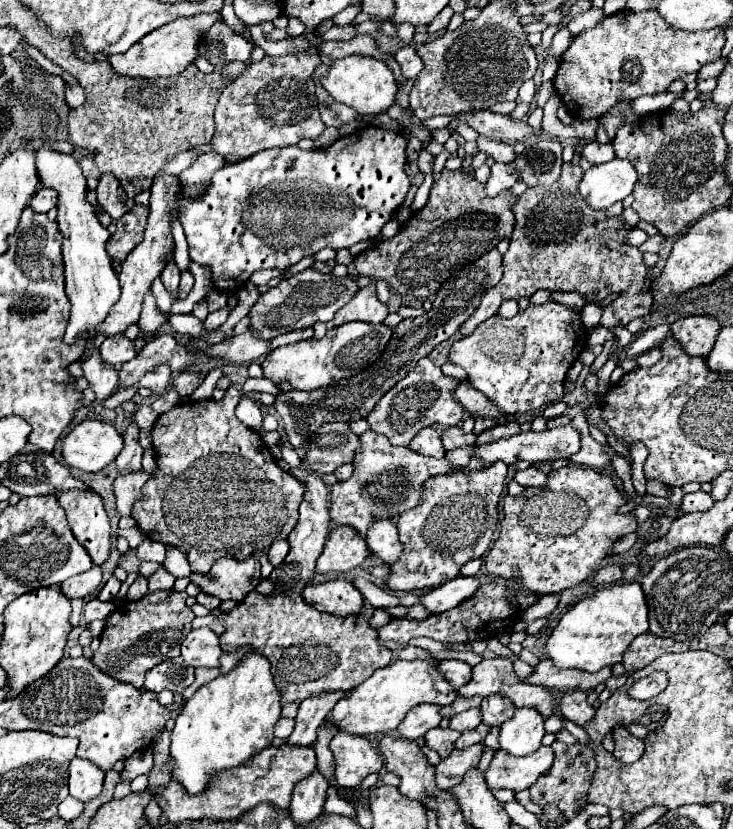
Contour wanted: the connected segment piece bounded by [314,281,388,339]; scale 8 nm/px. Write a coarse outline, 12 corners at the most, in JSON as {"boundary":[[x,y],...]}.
{"boundary":[[374,281],[360,289],[332,321],[314,325],[314,339],[332,327],[382,323],[388,307],[376,299]]}

